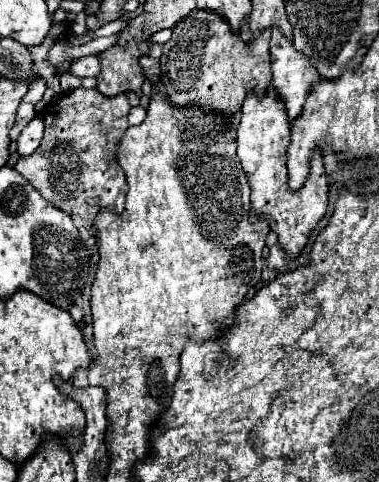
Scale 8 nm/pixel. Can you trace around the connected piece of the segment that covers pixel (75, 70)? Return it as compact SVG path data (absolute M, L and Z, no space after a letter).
M85 56L85 58L77 58L69 64L69 72L79 76L79 78L85 78L85 76L97 76L97 70L99 70L99 60L97 56Z

